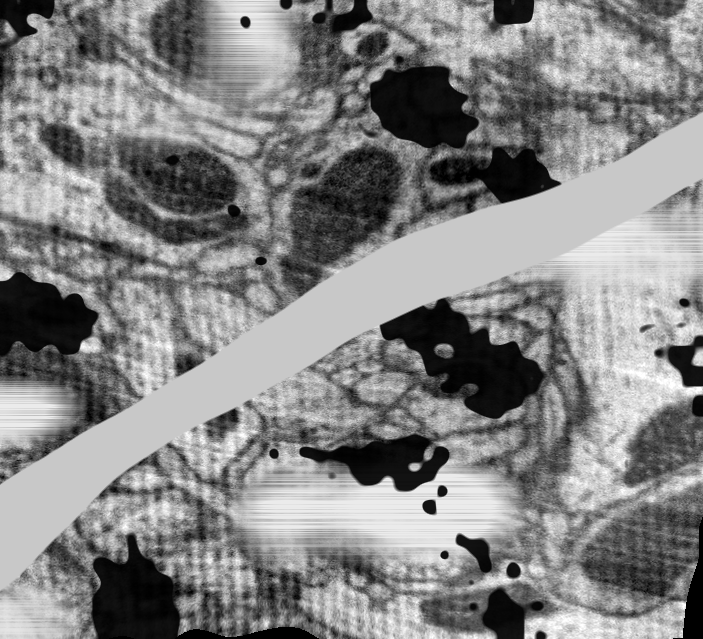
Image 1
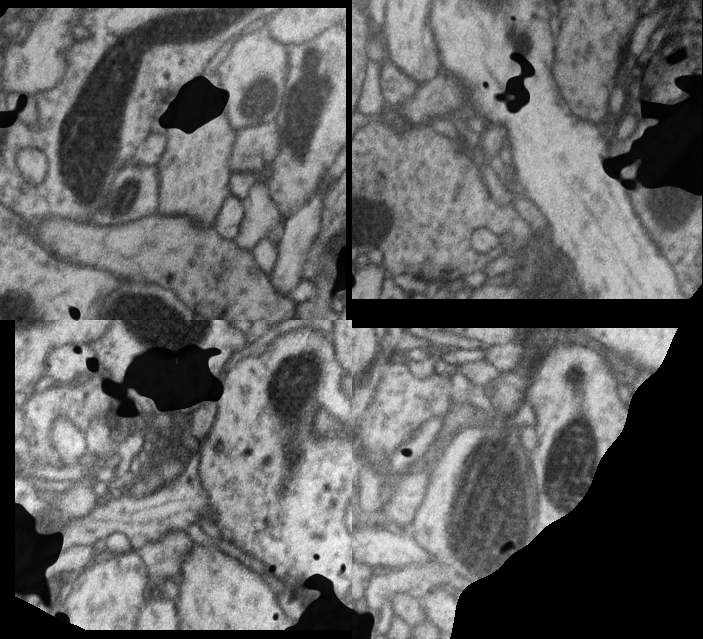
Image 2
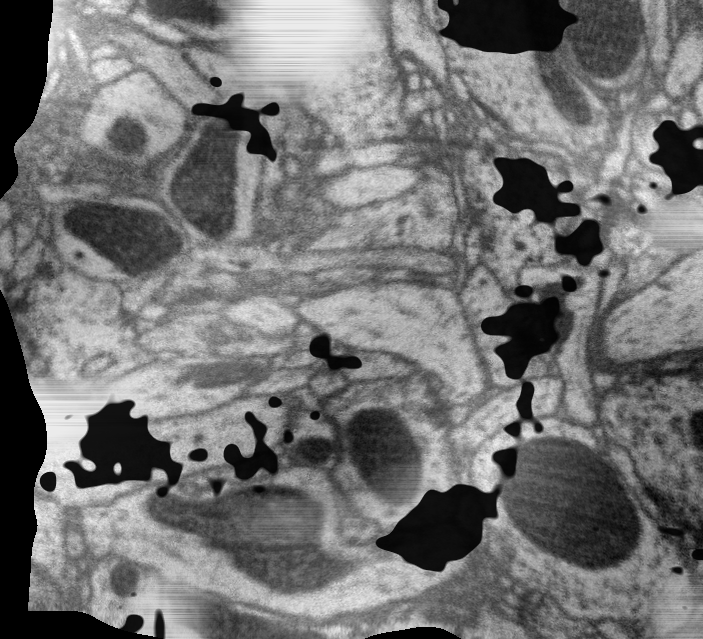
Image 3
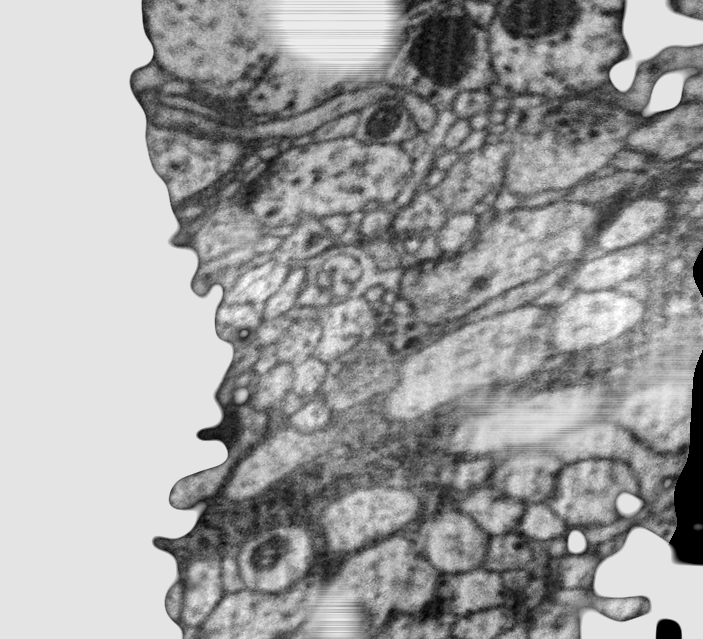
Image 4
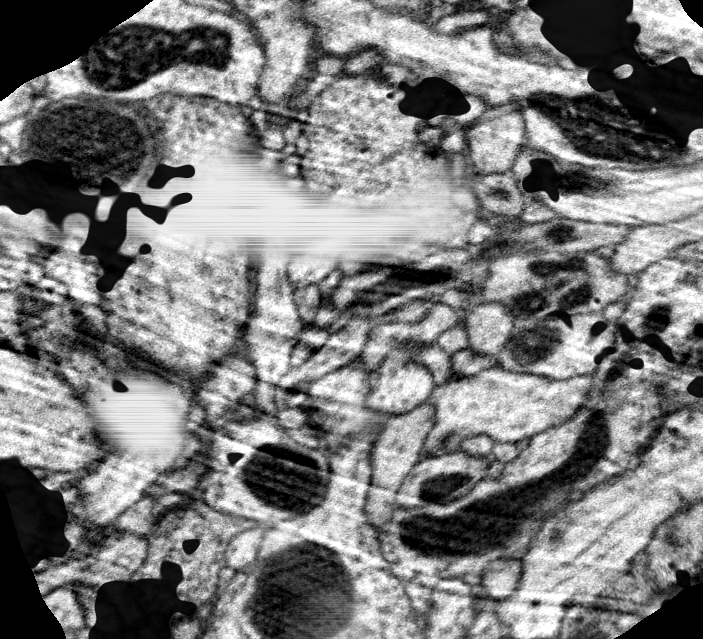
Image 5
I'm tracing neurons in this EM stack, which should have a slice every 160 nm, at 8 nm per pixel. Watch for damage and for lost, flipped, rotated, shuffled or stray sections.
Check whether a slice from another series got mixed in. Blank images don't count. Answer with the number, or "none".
4

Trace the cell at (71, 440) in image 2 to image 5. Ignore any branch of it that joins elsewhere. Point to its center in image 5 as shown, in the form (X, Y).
(112, 568)

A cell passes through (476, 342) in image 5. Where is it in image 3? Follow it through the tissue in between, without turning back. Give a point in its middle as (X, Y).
(260, 311)

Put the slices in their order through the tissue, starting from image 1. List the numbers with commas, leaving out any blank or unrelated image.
1, 2, 5, 3

